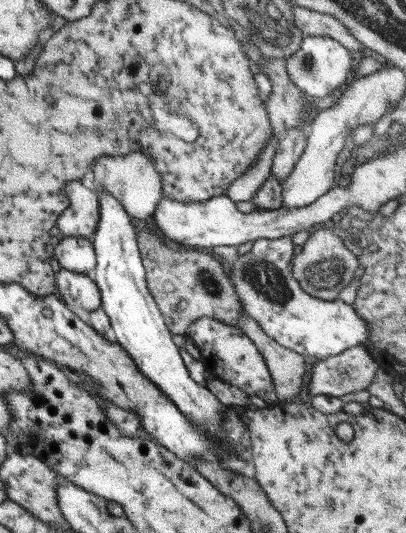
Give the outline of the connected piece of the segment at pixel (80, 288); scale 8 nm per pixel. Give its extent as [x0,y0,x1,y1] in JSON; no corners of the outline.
[56,268,101,312]

